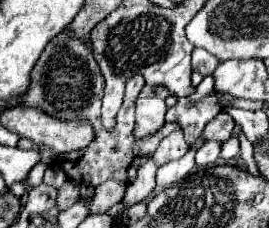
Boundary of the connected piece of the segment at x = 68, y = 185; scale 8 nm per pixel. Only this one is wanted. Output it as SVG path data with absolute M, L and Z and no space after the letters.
M66 179L66 183L58 189L58 197L56 197L56 207L58 211L64 211L71 207L76 201L80 199L80 185L70 179Z

